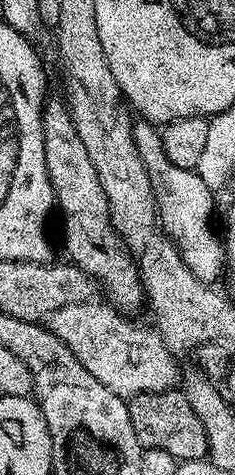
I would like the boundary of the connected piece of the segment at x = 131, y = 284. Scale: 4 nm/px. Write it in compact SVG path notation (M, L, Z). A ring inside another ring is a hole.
M49 98L42 107L42 141L46 153L46 173L56 195L55 210L64 222L64 251L73 267L81 267L104 290L103 298L121 313L136 313L142 307L140 268L120 239L110 217L106 193L98 181L94 161L74 129L67 102Z

